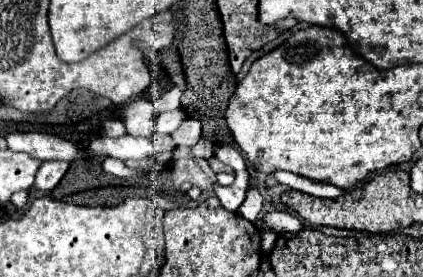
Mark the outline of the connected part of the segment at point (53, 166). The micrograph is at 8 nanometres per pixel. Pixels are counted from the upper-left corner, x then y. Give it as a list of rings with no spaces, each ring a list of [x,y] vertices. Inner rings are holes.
[[[59,160],[43,162],[35,176],[35,188],[53,190],[59,184],[59,180],[65,176],[67,168],[69,168],[69,162],[59,162]]]

